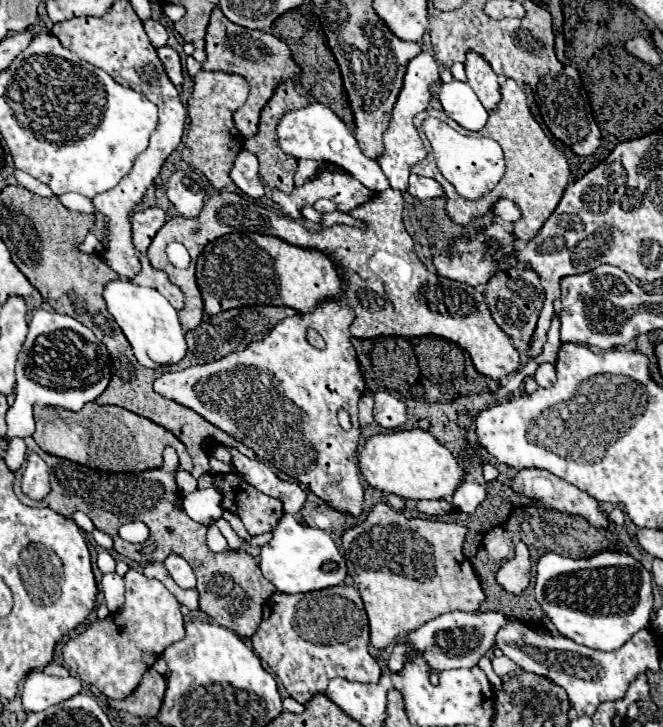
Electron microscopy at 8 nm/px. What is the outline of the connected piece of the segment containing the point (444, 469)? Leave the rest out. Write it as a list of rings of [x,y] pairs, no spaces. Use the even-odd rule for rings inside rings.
[[[422,429],[374,435],[364,445],[358,465],[360,465],[360,473],[366,477],[366,481],[372,487],[414,501],[450,499],[458,489],[458,485],[468,475],[468,471],[464,471],[464,467],[460,465],[458,457],[454,457],[450,449],[446,449],[428,431]]]

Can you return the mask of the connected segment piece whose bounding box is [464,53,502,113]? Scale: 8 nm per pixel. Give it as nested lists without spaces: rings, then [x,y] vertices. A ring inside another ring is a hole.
[[[468,53],[468,61],[464,63],[464,67],[466,67],[466,75],[468,75],[468,85],[474,89],[480,103],[484,105],[484,109],[488,113],[492,113],[502,97],[500,85],[498,85],[498,75],[476,53]]]

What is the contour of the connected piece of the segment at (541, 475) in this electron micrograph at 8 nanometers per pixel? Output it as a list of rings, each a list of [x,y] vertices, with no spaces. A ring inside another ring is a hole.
[[[520,469],[514,475],[514,479],[512,479],[512,489],[516,493],[520,493],[520,495],[526,495],[530,499],[538,499],[538,501],[546,503],[550,509],[556,509],[556,511],[562,511],[562,513],[570,513],[570,515],[582,515],[590,525],[594,525],[598,529],[604,529],[610,523],[608,513],[602,511],[600,503],[594,497],[590,497],[588,493],[576,489],[568,481],[564,481],[564,479],[548,473],[546,469]]]

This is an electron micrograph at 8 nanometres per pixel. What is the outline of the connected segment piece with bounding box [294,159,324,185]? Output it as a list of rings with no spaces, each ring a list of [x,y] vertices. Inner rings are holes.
[[[304,159],[298,161],[298,171],[294,175],[294,183],[296,185],[302,185],[302,183],[310,181],[316,175],[318,167],[322,167],[322,165],[324,165],[322,161],[304,161]]]

